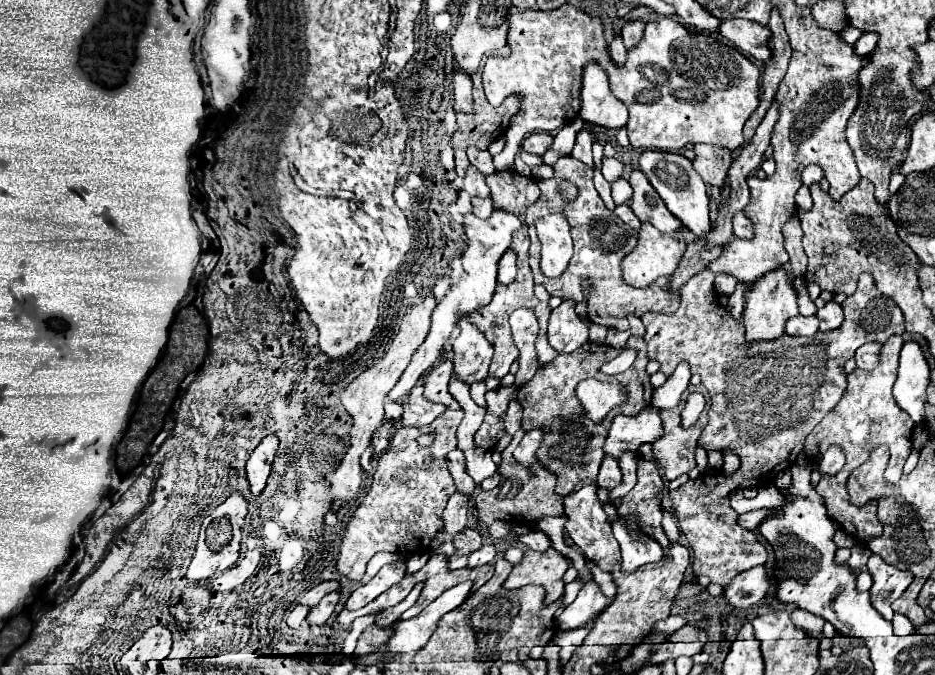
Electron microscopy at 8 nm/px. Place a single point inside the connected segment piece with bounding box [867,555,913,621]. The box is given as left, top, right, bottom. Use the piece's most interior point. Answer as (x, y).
(889, 583)

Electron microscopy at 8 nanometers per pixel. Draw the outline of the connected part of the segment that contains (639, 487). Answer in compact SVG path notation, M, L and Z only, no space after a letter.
M639 459L637 461L637 485L625 495L621 507L617 509L619 517L635 515L639 517L637 529L641 535L655 539L663 549L669 549L671 543L661 527L661 495L664 482L655 463Z

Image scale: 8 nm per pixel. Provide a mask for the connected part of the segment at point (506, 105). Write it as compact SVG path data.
M482 59L477 73L471 77L475 115L461 115L461 117L465 117L465 127L471 127L471 123L473 123L471 135L477 139L475 145L479 149L489 147L495 139L499 139L505 133L511 117L518 112L520 106L520 100L515 95L506 98L499 107L493 107L493 105L489 105L489 101L485 101L482 85L483 66Z

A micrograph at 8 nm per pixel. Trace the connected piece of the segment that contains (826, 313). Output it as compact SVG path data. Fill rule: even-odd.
M829 301L825 303L825 307L817 309L817 319L819 320L819 331L835 329L843 323L843 309L839 303Z

